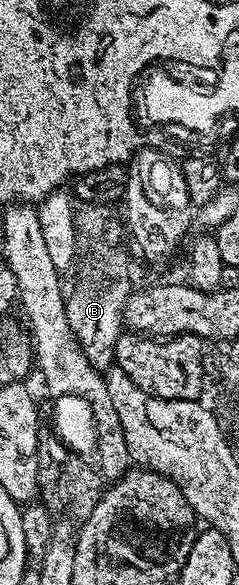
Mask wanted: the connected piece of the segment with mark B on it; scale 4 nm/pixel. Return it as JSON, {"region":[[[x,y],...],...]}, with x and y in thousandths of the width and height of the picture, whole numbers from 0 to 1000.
{"region":[[[343,350],[318,361],[326,395],[372,398],[372,431],[389,441],[372,441],[339,455],[339,470],[322,475],[322,491],[276,508],[272,525],[280,526],[280,550],[297,554],[297,561],[314,568],[314,574],[331,581],[331,588],[347,595],[347,602],[364,609],[364,615],[381,615],[381,622],[406,632],[427,636],[477,624],[473,603],[481,602],[481,588],[498,581],[498,574],[515,568],[515,538],[523,535],[523,515],[556,501],[561,484],[540,484],[540,441],[523,436],[523,427],[506,421],[490,421],[506,414],[506,405],[527,405],[531,393],[515,385],[515,373],[502,364],[490,366],[469,350]]]}

